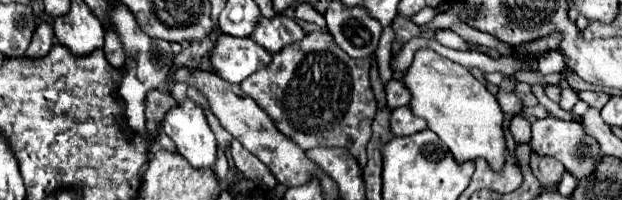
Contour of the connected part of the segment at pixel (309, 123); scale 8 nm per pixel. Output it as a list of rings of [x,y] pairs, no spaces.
[[[310,32],[306,34],[300,42],[294,42],[292,46],[286,46],[278,54],[274,54],[272,64],[266,66],[264,70],[258,70],[256,74],[248,76],[240,88],[244,94],[248,94],[262,110],[268,112],[272,118],[274,126],[288,136],[292,142],[296,142],[302,150],[312,150],[316,146],[320,148],[346,148],[354,160],[358,162],[360,168],[366,166],[366,144],[372,136],[372,120],[378,112],[376,108],[376,98],[372,94],[370,82],[368,82],[368,72],[370,72],[372,58],[368,56],[358,68],[358,62],[348,58],[344,54],[332,36],[326,32]]]

